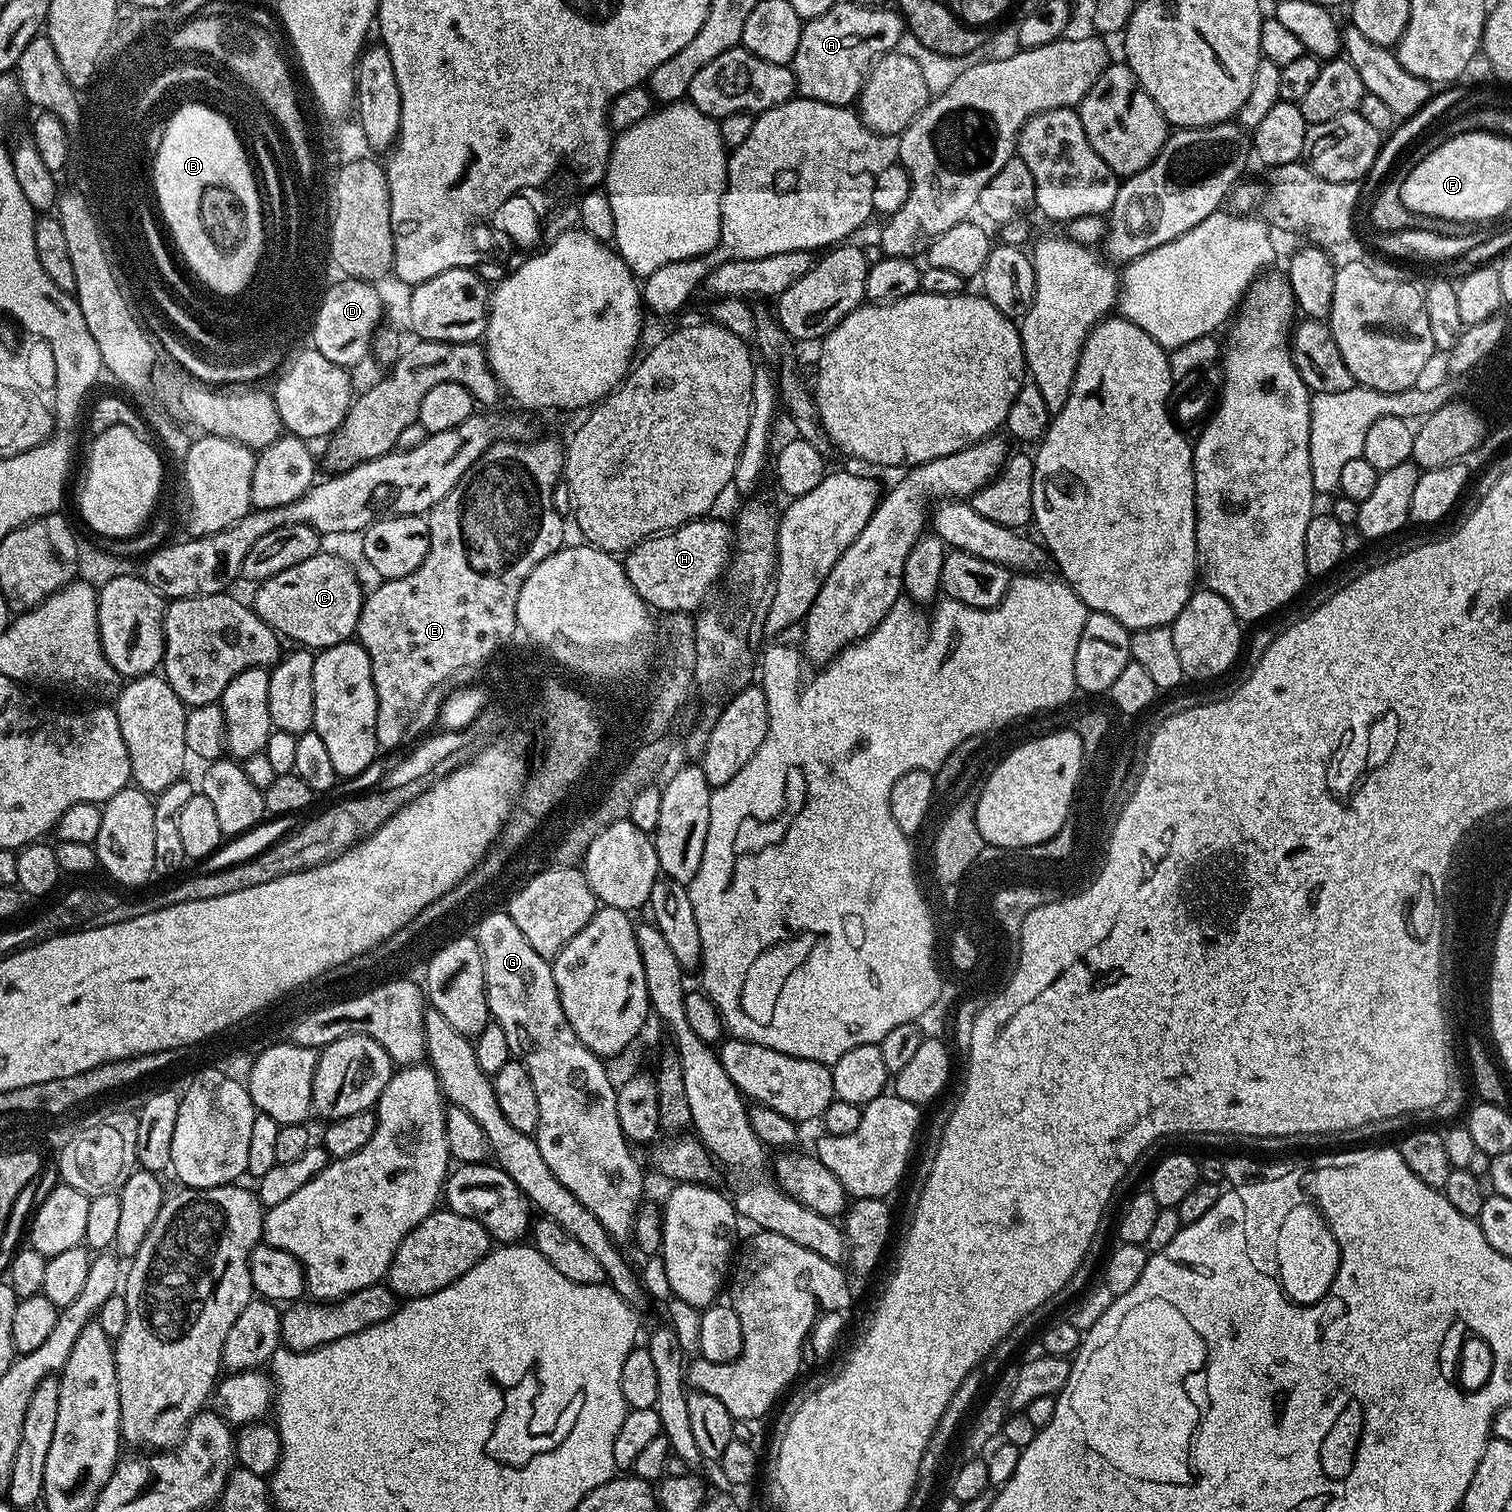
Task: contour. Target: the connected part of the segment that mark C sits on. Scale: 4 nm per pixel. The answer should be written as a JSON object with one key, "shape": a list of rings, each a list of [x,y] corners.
{"shape":[[[321,550],[316,555],[306,558],[306,562],[298,562],[298,566],[290,566],[290,570],[282,570],[282,574],[274,574],[274,578],[261,580],[255,585],[256,593],[250,599],[252,611],[271,626],[277,636],[285,641],[293,640],[293,645],[303,646],[308,650],[323,650],[335,644],[345,644],[353,639],[358,626],[358,618],[362,614],[365,589],[360,589],[360,580],[356,572],[340,556]]]}

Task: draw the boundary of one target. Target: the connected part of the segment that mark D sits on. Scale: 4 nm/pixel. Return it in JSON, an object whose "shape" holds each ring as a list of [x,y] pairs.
{"shape":[[[340,278],[332,289],[329,287],[323,293],[311,326],[311,347],[330,358],[330,362],[343,366],[358,363],[364,355],[367,357],[372,346],[372,336],[385,319],[384,300],[376,288],[379,287],[375,283],[351,278]]]}

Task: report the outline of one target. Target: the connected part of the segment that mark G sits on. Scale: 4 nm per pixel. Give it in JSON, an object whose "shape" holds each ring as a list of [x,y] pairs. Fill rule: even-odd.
{"shape":[[[504,910],[488,912],[477,922],[474,935],[478,942],[478,950],[482,950],[489,1017],[495,1024],[502,1026],[502,1031],[506,1033],[509,1053],[526,1066],[526,1070],[534,1082],[534,1094],[538,1094],[538,1110],[540,1113],[538,1114],[538,1126],[534,1133],[538,1150],[542,1150],[542,1158],[546,1162],[546,1166],[550,1166],[550,1170],[554,1170],[554,1178],[558,1178],[558,1182],[562,1182],[562,1186],[566,1186],[566,1190],[570,1190],[570,1194],[574,1194],[574,1198],[578,1198],[578,1202],[582,1202],[582,1206],[586,1206],[590,1210],[590,1214],[594,1214],[594,1218],[598,1218],[598,1222],[602,1222],[602,1226],[612,1235],[613,1240],[624,1242],[627,1236],[629,1239],[633,1235],[636,1227],[636,1213],[642,1207],[640,1199],[644,1196],[644,1172],[640,1169],[639,1162],[632,1157],[631,1150],[633,1151],[633,1149],[630,1147],[629,1141],[625,1140],[624,1131],[618,1122],[617,1085],[612,1084],[611,1078],[608,1077],[608,1072],[604,1069],[605,1061],[594,1055],[580,1041],[578,1034],[574,1034],[574,1030],[562,1010],[562,1002],[558,998],[558,986],[554,982],[551,963],[542,954],[538,954],[538,950],[534,950],[534,946],[530,946],[530,942],[526,942],[526,934],[522,934],[522,930],[518,930],[518,926],[514,926],[514,918],[510,918],[507,911]]]}

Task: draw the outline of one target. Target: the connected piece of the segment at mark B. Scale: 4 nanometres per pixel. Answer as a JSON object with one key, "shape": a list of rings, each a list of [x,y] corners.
{"shape":[[[184,108],[168,129],[156,171],[151,174],[151,183],[159,184],[164,212],[171,221],[184,255],[188,256],[187,271],[192,276],[197,273],[203,276],[208,282],[207,291],[217,297],[240,288],[249,273],[253,272],[256,253],[266,246],[261,190],[245,141],[234,137],[228,124],[212,112],[204,108]]]}

